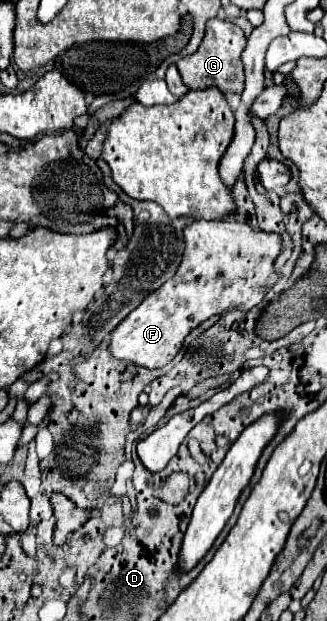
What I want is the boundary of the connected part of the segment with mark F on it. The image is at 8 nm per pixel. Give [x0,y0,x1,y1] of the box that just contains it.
[112,220,282,370]

